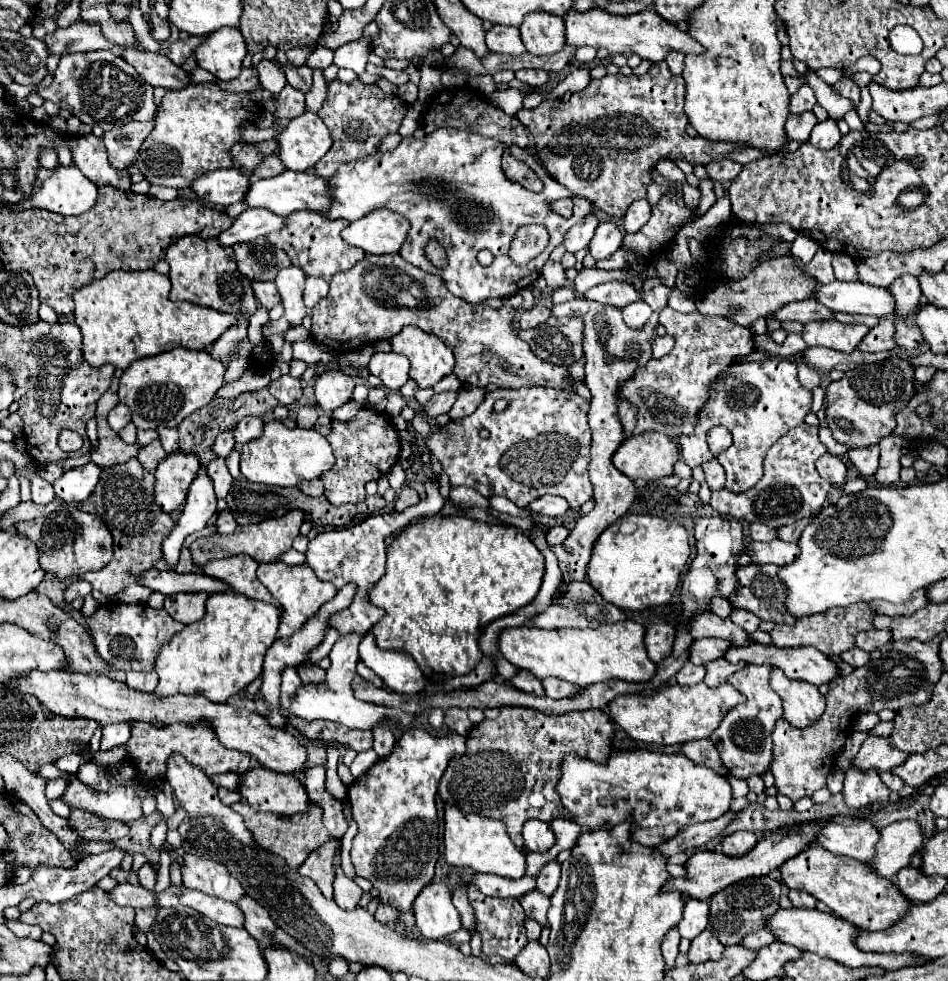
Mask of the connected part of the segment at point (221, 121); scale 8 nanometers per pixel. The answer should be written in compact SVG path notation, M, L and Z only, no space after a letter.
M195 84L183 90L169 90L155 114L155 128L145 138L137 154L137 168L149 184L171 186L177 190L191 184L211 170L233 168L231 146L243 144L241 130L261 118L263 108L251 98L251 92L231 94L217 84Z

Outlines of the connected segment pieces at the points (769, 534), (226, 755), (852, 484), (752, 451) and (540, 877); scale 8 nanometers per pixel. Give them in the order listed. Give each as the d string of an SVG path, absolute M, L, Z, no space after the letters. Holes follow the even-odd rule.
M755 522L749 526L749 536L751 536L751 540L763 540L765 542L765 540L777 538L777 532L775 532L775 528L769 528L761 522Z
M135 722L131 726L131 738L125 744L129 762L133 762L135 766L137 780L141 785L145 780L155 780L155 784L165 776L167 770L167 758L173 754L181 754L185 756L185 760L193 766L199 766L207 776L213 774L245 774L249 770L249 754L243 752L235 752L235 750L227 750L225 746L219 744L217 736L213 734L213 730L209 730L209 726L205 724L197 724L197 726L181 726L181 724L169 724L158 728L147 722Z
M851 478L851 480L847 480L841 488L843 488L843 492L853 494L853 492L865 490L865 488L867 488L867 482L865 482L865 478Z
M771 358L771 360L763 360L763 362L739 362L735 366L729 366L729 370L725 372L725 378L721 378L721 382L713 384L713 394L709 396L709 402L707 402L705 410L701 412L701 422L697 424L695 434L679 440L683 460L689 466L697 466L697 464L703 464L707 460L719 458L719 464L727 472L727 486L725 488L731 490L731 492L745 492L745 490L749 490L749 486L755 486L755 482L761 478L763 460L765 460L767 450L783 434L787 434L795 426L803 424L803 418L809 412L811 412L811 392L801 386L801 382L797 378L797 366L791 360ZM717 424L729 428L729 432L733 434L733 444L725 452L721 452L719 456L713 456L705 438L707 438L707 432Z
M557 860L547 862L541 872L537 874L537 890L541 890L543 894L551 896L553 890L557 890L557 882L561 876L561 864Z

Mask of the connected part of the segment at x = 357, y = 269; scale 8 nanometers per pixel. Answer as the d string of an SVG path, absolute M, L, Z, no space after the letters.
M367 254L365 260L361 260L357 266L353 266L347 272L339 272L333 276L329 284L329 294L313 308L313 326L311 334L317 342L329 344L329 348L337 354L347 354L357 350L359 346L389 340L391 336L399 334L405 326L417 326L427 334L439 336L455 354L457 368L453 370L455 376L469 386L487 386L497 384L499 388L521 388L521 386L553 386L563 390L573 390L571 386L563 386L567 378L567 368L555 366L551 362L545 362L537 358L531 348L519 338L519 330L513 328L515 322L515 308L505 304L499 310L491 308L487 304L469 304L461 302L461 298L449 294L445 290L445 284L441 278L433 274L425 274L423 270L417 270L415 266L409 266L399 254L385 254L385 256L373 256Z

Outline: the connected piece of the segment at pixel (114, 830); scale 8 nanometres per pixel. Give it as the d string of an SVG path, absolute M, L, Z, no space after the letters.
M73 808L69 826L73 826L73 830L77 830L83 840L93 840L93 842L115 842L129 832L129 826L125 826L123 822L101 822L91 814L83 814L81 810Z

